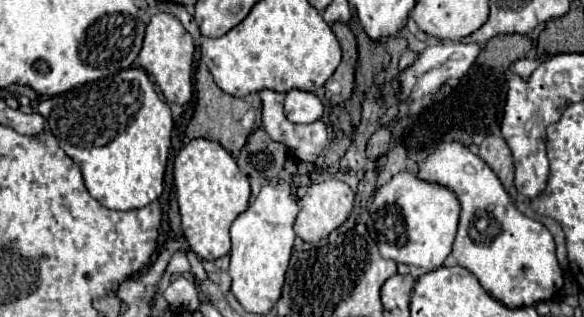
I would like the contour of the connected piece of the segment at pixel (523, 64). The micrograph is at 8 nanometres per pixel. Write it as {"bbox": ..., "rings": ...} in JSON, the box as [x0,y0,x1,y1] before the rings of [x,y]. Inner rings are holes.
{"bbox":[511,59,541,81],"rings":[[[519,59],[513,67],[511,67],[511,71],[515,71],[523,81],[529,81],[529,77],[531,77],[531,73],[539,67],[539,63],[541,63],[541,59],[535,59],[535,61],[529,61],[529,59]]]}

